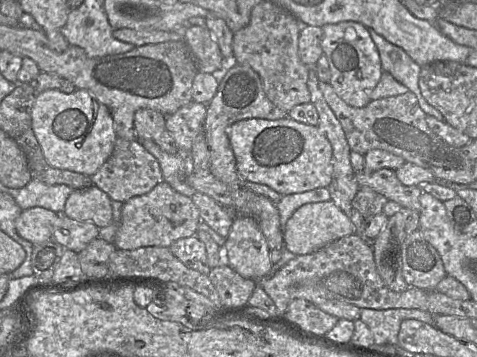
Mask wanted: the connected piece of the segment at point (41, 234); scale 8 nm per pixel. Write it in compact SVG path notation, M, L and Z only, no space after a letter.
M32 207L23 210L15 220L17 233L32 244L41 244L53 239L57 213L42 208Z

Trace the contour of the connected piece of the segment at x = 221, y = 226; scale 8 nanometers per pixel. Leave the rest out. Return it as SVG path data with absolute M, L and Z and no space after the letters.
M196 192L191 199L199 210L201 221L226 238L233 224L233 213L203 193Z

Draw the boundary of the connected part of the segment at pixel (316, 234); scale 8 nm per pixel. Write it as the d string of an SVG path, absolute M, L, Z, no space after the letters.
M332 200L307 203L299 207L288 219L283 230L284 247L297 255L306 255L354 232L350 218Z

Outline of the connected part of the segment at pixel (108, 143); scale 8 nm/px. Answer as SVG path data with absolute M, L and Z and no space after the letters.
M46 90L38 95L31 112L32 127L47 162L54 168L92 176L112 154L117 134L112 115L91 93Z

